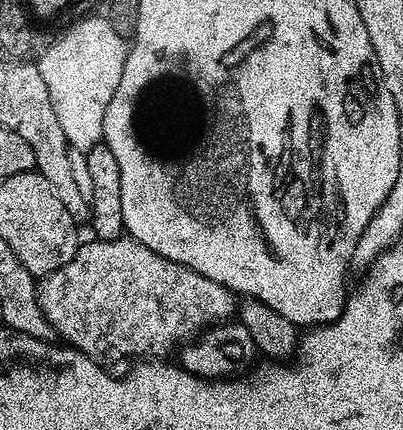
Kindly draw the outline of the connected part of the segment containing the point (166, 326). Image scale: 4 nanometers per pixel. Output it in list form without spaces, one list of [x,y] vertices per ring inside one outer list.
[[[123,235],[115,241],[90,239],[87,245],[86,242],[79,244],[71,261],[38,281],[38,306],[40,311],[44,311],[55,334],[67,346],[80,350],[88,357],[166,359],[174,348],[177,350],[183,343],[197,338],[211,325],[231,320],[236,313],[236,297],[220,283],[192,271],[186,265],[172,263],[156,255],[156,251],[144,247],[144,243]]]

